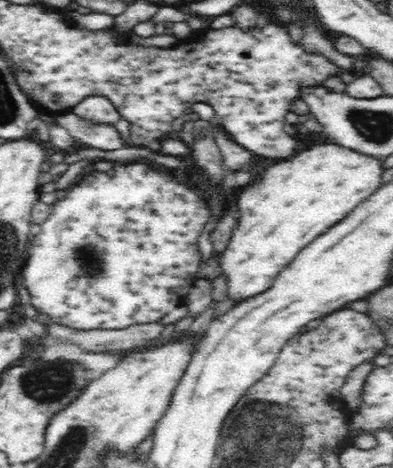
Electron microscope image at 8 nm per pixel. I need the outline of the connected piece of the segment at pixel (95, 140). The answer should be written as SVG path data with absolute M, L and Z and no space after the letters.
M65 111L56 116L57 123L66 128L74 140L89 148L118 150L124 148L124 140L114 123L94 122L90 118Z

